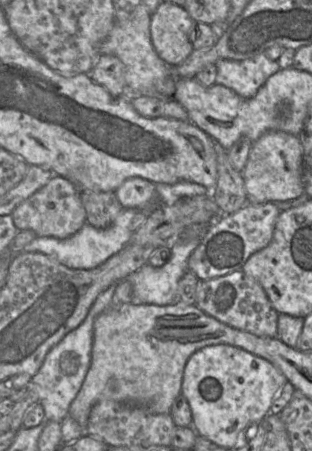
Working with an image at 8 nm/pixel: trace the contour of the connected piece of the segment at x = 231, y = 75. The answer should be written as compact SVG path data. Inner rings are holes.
M265 53L242 61L221 59L215 66L215 84L228 87L247 99L254 97L267 79L280 70L278 62L267 58Z

